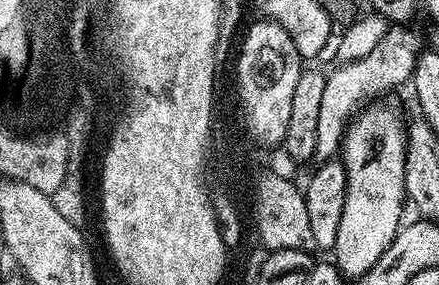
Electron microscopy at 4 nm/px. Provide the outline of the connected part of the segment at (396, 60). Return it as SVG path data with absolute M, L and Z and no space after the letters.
M393 25L388 28L386 35L371 53L363 57L361 60L355 60L351 63L342 63L337 67L338 71L329 71L326 78L326 88L323 89L323 101L320 102L319 125L321 131L325 131L325 123L329 123L329 131L340 131L343 135L346 127L349 126L351 120L366 105L372 104L373 99L377 99L380 95L388 93L392 87L397 87L400 83L408 84L413 77L413 71L416 69L417 59L423 52L421 39L412 31L409 25Z

